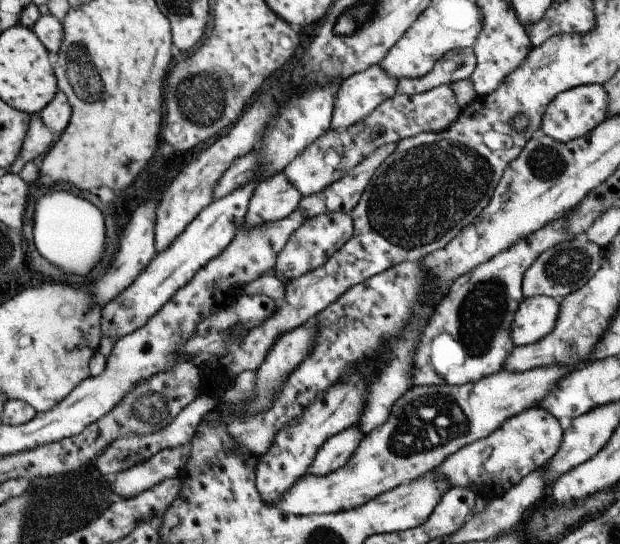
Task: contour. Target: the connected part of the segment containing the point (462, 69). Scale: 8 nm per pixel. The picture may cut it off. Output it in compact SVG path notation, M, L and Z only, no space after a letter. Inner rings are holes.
M454 49L445 52L445 55L433 64L433 68L425 76L398 80L395 94L413 95L428 92L440 85L469 79L475 64L475 56L470 49Z

